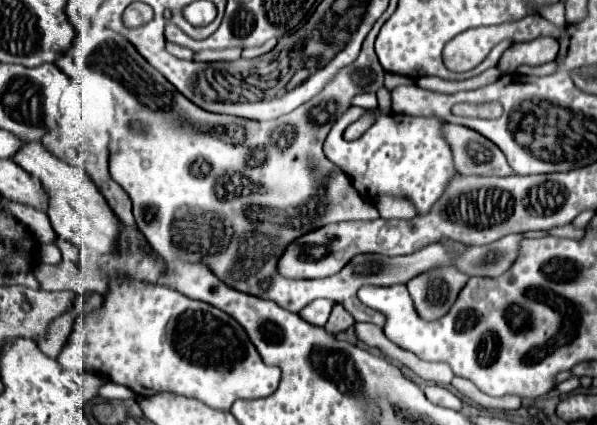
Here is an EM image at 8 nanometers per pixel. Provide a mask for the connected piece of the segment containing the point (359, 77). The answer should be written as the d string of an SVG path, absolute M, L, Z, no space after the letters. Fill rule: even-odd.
M101 30L99 34L78 33L71 50L57 60L57 66L65 74L95 70L123 86L123 94L117 96L117 126L111 130L109 172L133 200L139 232L167 262L185 258L185 250L177 246L177 234L173 234L177 218L181 218L181 214L195 214L197 210L213 210L213 214L229 218L233 238L229 238L221 254L213 254L213 258L195 264L209 266L221 282L239 292L273 300L291 312L301 312L317 298L329 298L341 302L357 322L383 326L383 314L365 308L357 298L357 290L365 284L393 286L407 282L417 314L423 320L437 320L451 310L469 276L497 278L505 274L517 260L519 244L525 236L511 234L489 246L469 246L459 254L453 254L445 244L437 242L405 256L405 262L397 258L397 262L381 264L347 264L341 272L323 280L289 280L275 268L289 242L319 226L379 218L377 208L363 202L345 172L323 154L323 140L333 122L351 106L349 100L359 92L383 88L385 70L373 50L375 36L377 32L373 30L363 42L359 58L343 68L315 98L277 120L265 122L201 110L149 66L123 34L113 30Z

